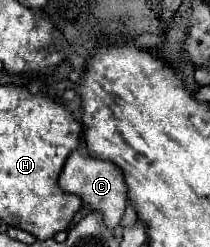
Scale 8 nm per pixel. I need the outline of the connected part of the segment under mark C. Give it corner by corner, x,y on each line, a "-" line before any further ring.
82,146
68,156
64,170
60,174
60,186
62,186
62,190
66,190
70,194
78,194
82,198
82,202
88,204
92,210
102,212
104,222
108,222
110,226
120,224
126,202
128,202
128,188
126,188
122,170
114,162
98,160
98,158
86,154
86,146

